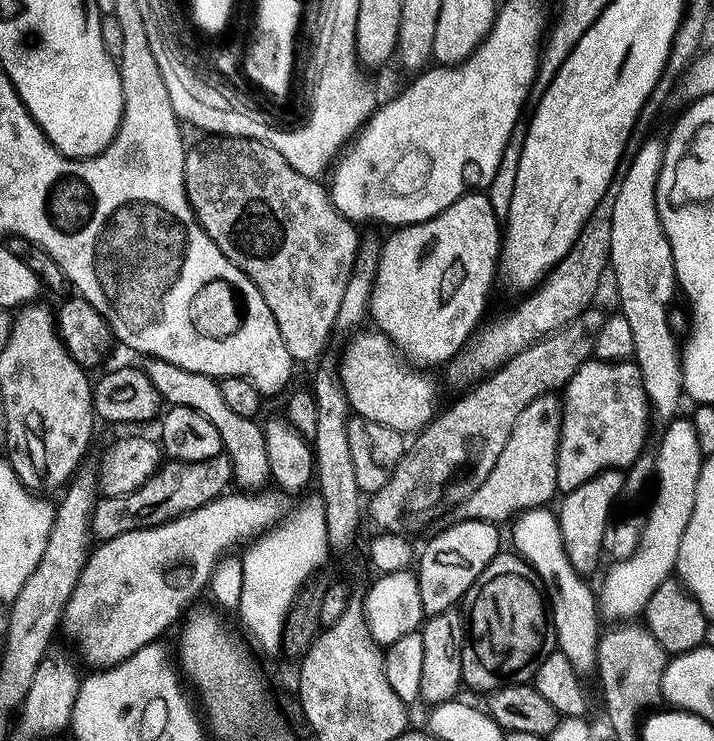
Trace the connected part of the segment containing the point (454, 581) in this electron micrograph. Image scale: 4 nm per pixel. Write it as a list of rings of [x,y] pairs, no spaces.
[[[460,518],[457,524],[429,538],[424,553],[421,556],[419,553],[418,567],[414,572],[425,617],[453,611],[463,601],[467,591],[475,586],[482,570],[486,570],[486,566],[490,566],[493,558],[502,551],[499,530],[490,521]]]

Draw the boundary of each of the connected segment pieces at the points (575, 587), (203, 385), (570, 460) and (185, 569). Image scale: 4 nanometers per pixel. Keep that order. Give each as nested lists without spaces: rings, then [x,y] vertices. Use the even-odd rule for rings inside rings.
[[[551,507],[525,508],[511,521],[512,544],[516,555],[536,572],[536,577],[546,589],[546,599],[550,605],[552,628],[556,632],[559,651],[570,658],[572,665],[581,673],[592,672],[596,667],[596,648],[602,635],[601,617],[598,615],[598,600],[588,589],[583,575],[570,566],[566,558],[566,546],[562,546],[562,530],[556,521],[556,512]]]
[[[149,359],[143,365],[143,370],[149,376],[150,382],[154,384],[155,390],[158,390],[165,405],[190,406],[206,414],[206,418],[210,418],[210,422],[218,426],[218,434],[224,443],[224,452],[228,461],[232,463],[232,479],[237,485],[240,483],[244,487],[241,489],[260,490],[271,481],[263,427],[255,419],[242,418],[242,414],[230,410],[230,405],[222,398],[220,380],[217,377],[182,370],[182,366],[174,366],[165,360]]]
[[[587,360],[562,389],[560,441],[557,448],[557,489],[561,493],[582,486],[590,478],[608,468],[627,470],[645,451],[644,439],[648,436],[650,405],[640,377],[640,367],[632,360]]]
[[[268,491],[240,494],[244,496],[225,494],[164,524],[130,530],[126,534],[118,534],[118,538],[99,541],[88,553],[88,561],[74,586],[74,594],[70,594],[70,602],[66,602],[62,621],[63,631],[68,631],[76,639],[85,662],[93,664],[91,667],[96,670],[110,668],[130,658],[147,644],[157,643],[160,635],[189,611],[187,608],[199,598],[200,591],[204,592],[209,587],[212,571],[222,556],[236,550],[234,548],[239,544],[244,546],[256,540],[281,522],[285,515],[284,504]]]

